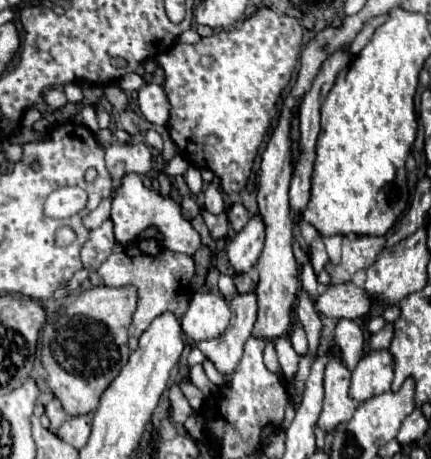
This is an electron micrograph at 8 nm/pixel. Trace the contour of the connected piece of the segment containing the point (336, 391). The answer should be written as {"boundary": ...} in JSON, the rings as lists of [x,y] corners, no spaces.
{"boundary":[[[330,360],[326,368],[326,396],[324,396],[324,408],[318,418],[318,426],[330,434],[338,424],[344,424],[350,420],[350,416],[356,410],[356,402],[348,396],[350,388],[350,372],[346,370],[342,360]]]}

